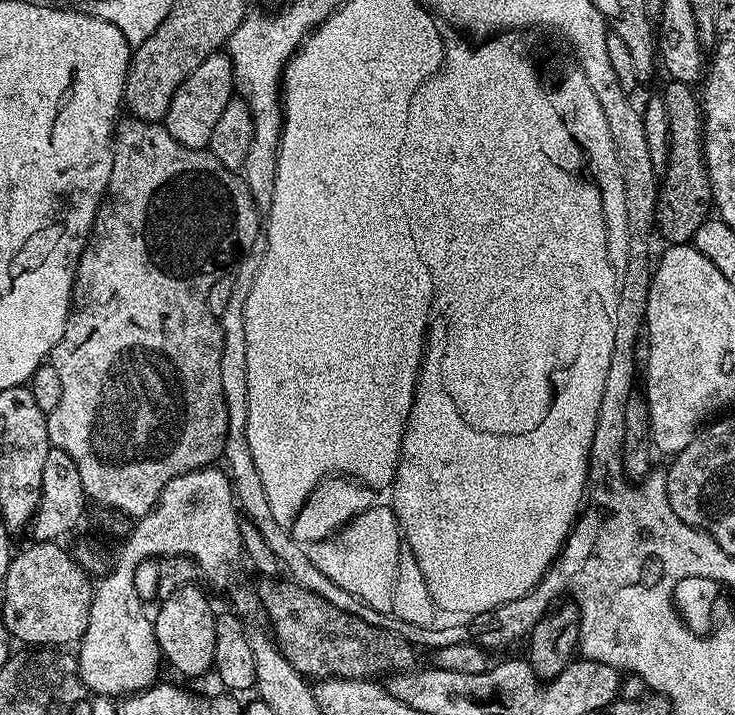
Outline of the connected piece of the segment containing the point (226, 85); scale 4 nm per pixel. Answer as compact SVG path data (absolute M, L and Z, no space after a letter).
M223 51L215 52L190 74L190 78L186 78L186 82L182 82L182 86L178 86L162 123L182 146L207 149L210 134L214 134L214 126L218 126L218 118L222 118L222 110L226 110L233 98L232 59Z

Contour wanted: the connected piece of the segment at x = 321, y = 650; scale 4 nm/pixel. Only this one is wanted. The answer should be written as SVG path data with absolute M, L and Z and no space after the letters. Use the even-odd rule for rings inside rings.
M268 584L259 589L258 596L262 601L262 612L272 623L270 632L276 645L282 650L286 662L305 678L316 682L371 680L397 672L410 672L417 667L417 649L399 631L379 628L355 616L355 611L338 610L338 606L297 584Z

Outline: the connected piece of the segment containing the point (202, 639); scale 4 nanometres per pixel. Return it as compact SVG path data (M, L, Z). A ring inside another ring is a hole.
M195 583L174 590L174 594L159 601L160 609L154 612L156 641L161 657L172 663L176 672L184 676L200 676L203 672L211 673L214 662L214 626L217 613L212 612L212 604L204 597L204 592L196 588Z

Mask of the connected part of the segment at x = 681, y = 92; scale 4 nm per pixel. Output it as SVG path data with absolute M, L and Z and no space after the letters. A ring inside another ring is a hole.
M668 80L665 85L662 99L670 120L670 150L656 193L654 228L669 245L687 244L714 208L708 167L704 165L704 114L697 93L692 93L693 85L677 80Z

